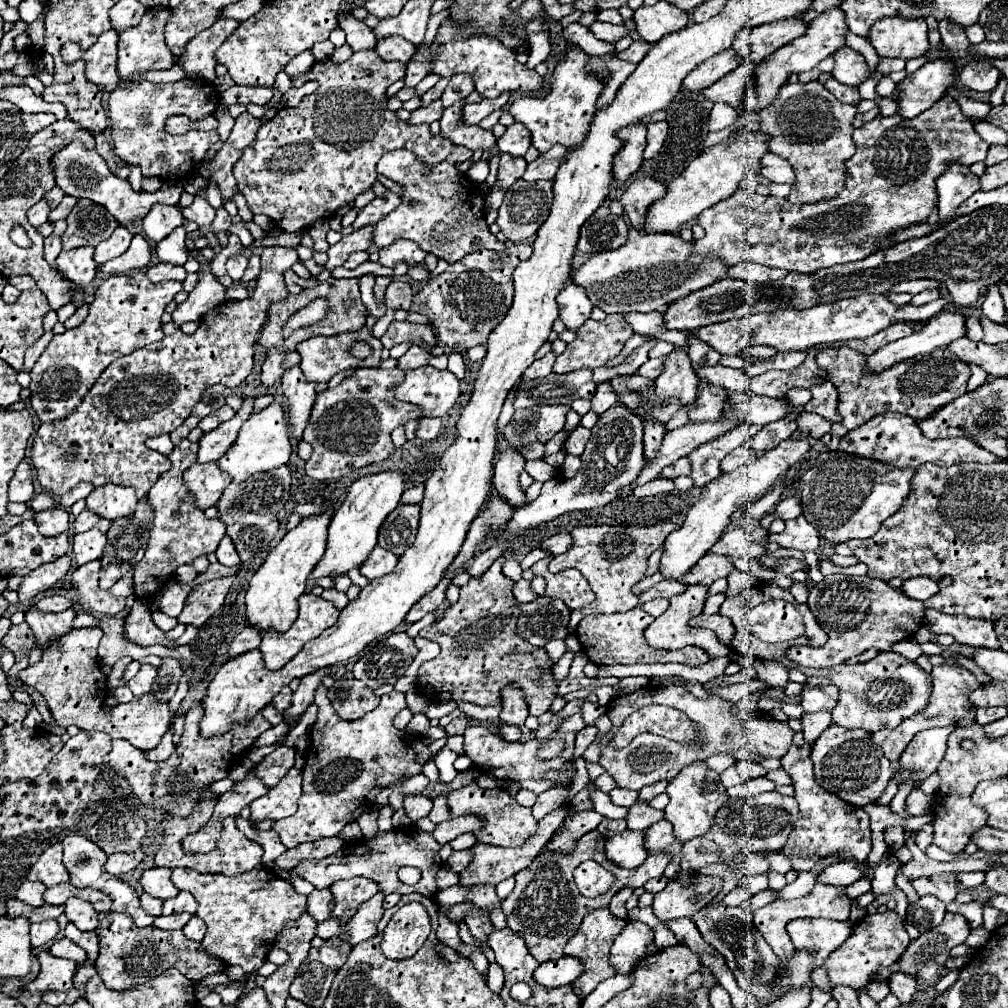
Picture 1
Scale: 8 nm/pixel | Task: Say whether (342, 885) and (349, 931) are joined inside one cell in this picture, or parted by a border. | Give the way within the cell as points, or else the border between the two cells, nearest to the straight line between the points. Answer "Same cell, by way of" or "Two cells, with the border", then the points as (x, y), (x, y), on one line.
Two cells, with the border (332, 917), (338, 918), (340, 921), (353, 917), (359, 904), (366, 902), (380, 891)

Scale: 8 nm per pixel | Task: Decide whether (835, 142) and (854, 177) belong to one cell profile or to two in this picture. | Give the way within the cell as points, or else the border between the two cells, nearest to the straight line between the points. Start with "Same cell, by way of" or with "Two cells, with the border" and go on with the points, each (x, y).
Two cells, with the border (806, 203), (817, 203), (819, 200), (833, 199), (844, 188), (845, 162), (853, 156), (856, 150), (854, 138), (852, 137), (854, 129)

